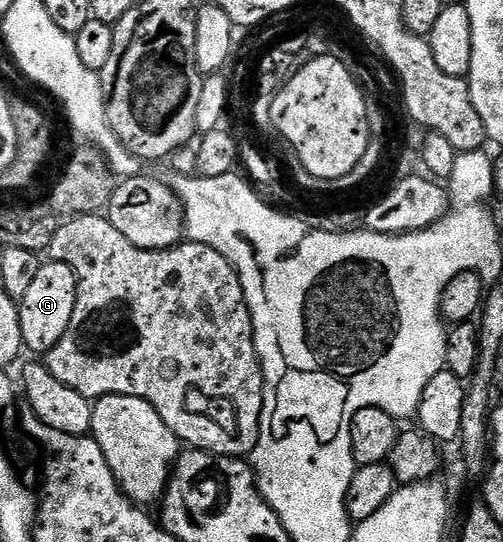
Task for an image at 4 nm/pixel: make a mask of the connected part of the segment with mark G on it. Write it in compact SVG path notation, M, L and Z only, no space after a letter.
M48 259L40 263L37 278L29 285L25 298L19 305L19 321L21 322L21 338L24 349L29 353L45 354L65 338L65 330L69 330L69 322L73 319L73 306L77 306L77 286L79 280L75 272L65 262Z

